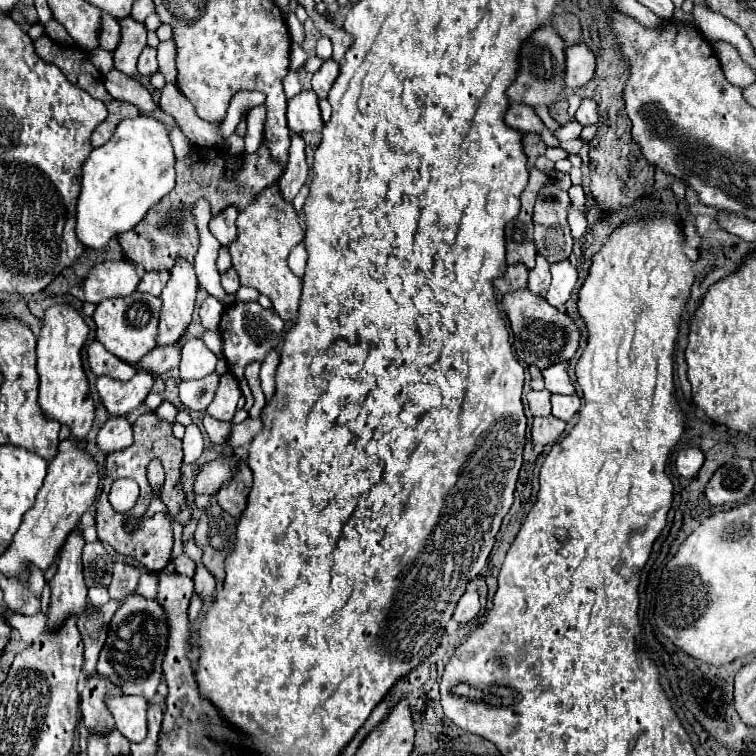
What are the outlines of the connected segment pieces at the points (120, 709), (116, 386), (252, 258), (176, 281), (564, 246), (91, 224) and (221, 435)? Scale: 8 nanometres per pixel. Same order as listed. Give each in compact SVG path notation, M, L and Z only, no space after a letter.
M107 695L107 707L115 717L115 727L131 743L139 743L147 735L147 699L139 695Z
M135 373L129 381L117 381L111 377L99 377L95 381L95 389L101 397L101 403L111 417L129 415L145 401L151 387L153 377L149 373Z
M271 185L261 191L259 197L245 211L239 213L237 227L239 237L231 243L229 251L233 259L233 269L237 271L241 285L253 287L261 295L267 295L271 299L273 311L283 321L295 321L301 297L301 279L289 269L287 257L289 251L303 239L303 229L297 223L297 213L293 211L293 205L283 201L277 185Z
M179 259L177 265L171 269L171 279L161 293L163 307L159 311L159 335L155 339L157 347L175 345L183 339L191 323L195 295L197 295L197 281L193 263Z
M551 181L545 183L533 207L533 241L537 255L543 255L551 265L569 259L573 237L567 225L567 191Z
M139 115L135 119L123 119L117 125L115 135L105 145L95 147L81 167L81 193L77 199L77 213L75 213L77 219L75 233L79 243L83 243L83 247L87 249L101 249L111 241L111 237L133 229L145 217L145 213L175 187L173 165L175 165L173 147L169 143L167 129L161 121L147 115Z
M205 413L205 417L203 417L203 427L205 427L205 433L209 435L209 439L213 441L213 443L225 443L227 441L227 435L229 435L229 431L231 431L231 425L233 423L225 423L225 421L217 421L217 419L213 419L209 413Z

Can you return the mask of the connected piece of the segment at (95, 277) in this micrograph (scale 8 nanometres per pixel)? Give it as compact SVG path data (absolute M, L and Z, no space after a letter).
M103 261L97 263L83 279L83 295L89 303L103 299L131 295L137 289L139 275L131 261Z

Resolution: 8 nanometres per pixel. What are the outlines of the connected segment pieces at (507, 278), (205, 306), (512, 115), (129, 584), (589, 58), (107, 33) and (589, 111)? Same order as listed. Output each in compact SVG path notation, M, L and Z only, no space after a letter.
M521 263L511 265L511 267L507 267L505 275L495 281L495 287L501 289L501 291L525 289L525 285L527 285L527 275L529 275L529 271L527 271L527 267L523 267Z
M207 297L207 299L201 303L201 309L199 309L201 325L203 325L207 331L217 331L221 313L223 313L223 305L221 305L215 297Z
M509 103L509 109L505 113L505 123L511 129L517 129L521 133L537 133L543 129L543 121L535 115L533 107Z
M115 563L113 567L113 579L109 583L109 595L111 599L123 601L127 595L131 595L137 587L141 571L137 567L125 565L125 563Z
M585 43L569 45L565 53L567 53L565 87L567 89L583 87L595 73L595 55L587 49Z
M101 13L101 29L99 29L99 47L113 51L119 43L119 23L113 15Z
M583 99L581 105L579 105L579 109L577 109L577 113L575 113L575 121L585 127L585 125L595 125L597 119L599 119L599 115L597 115L595 101Z

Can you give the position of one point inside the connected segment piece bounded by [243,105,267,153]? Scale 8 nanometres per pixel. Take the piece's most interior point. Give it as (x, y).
(254, 117)

